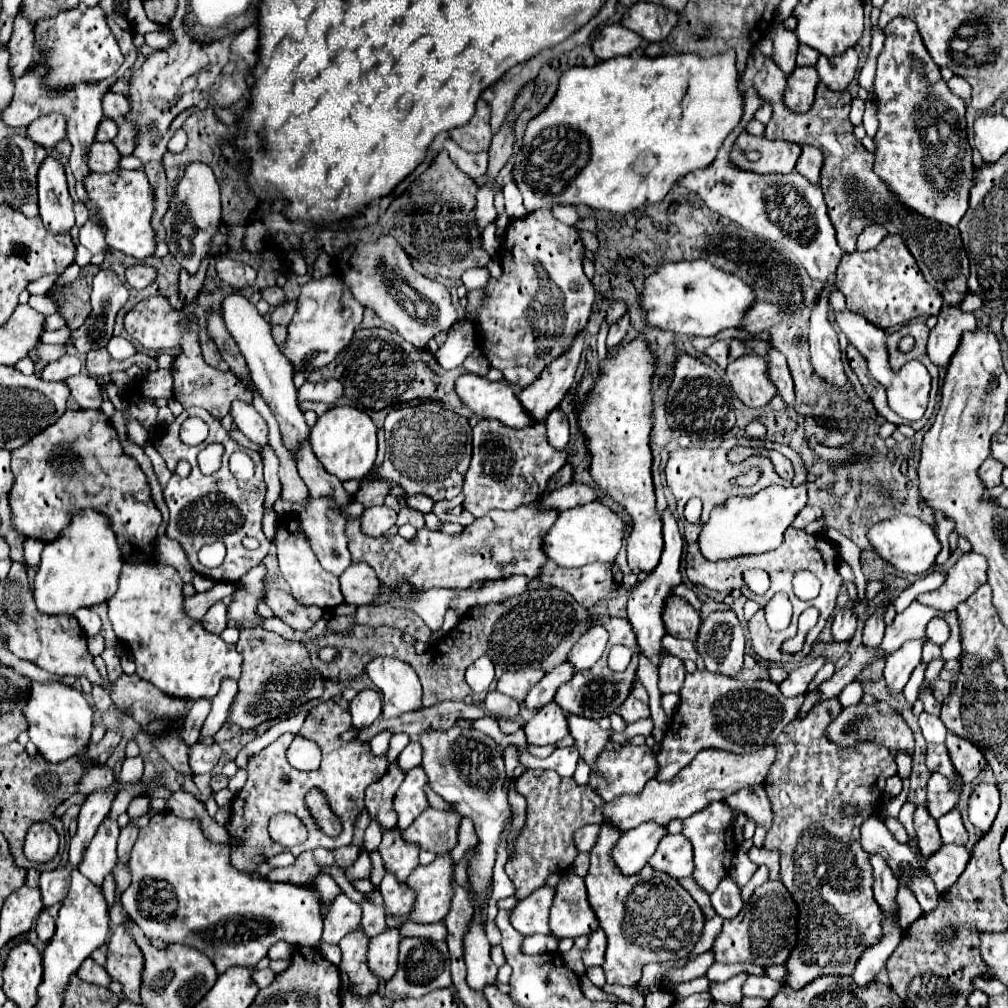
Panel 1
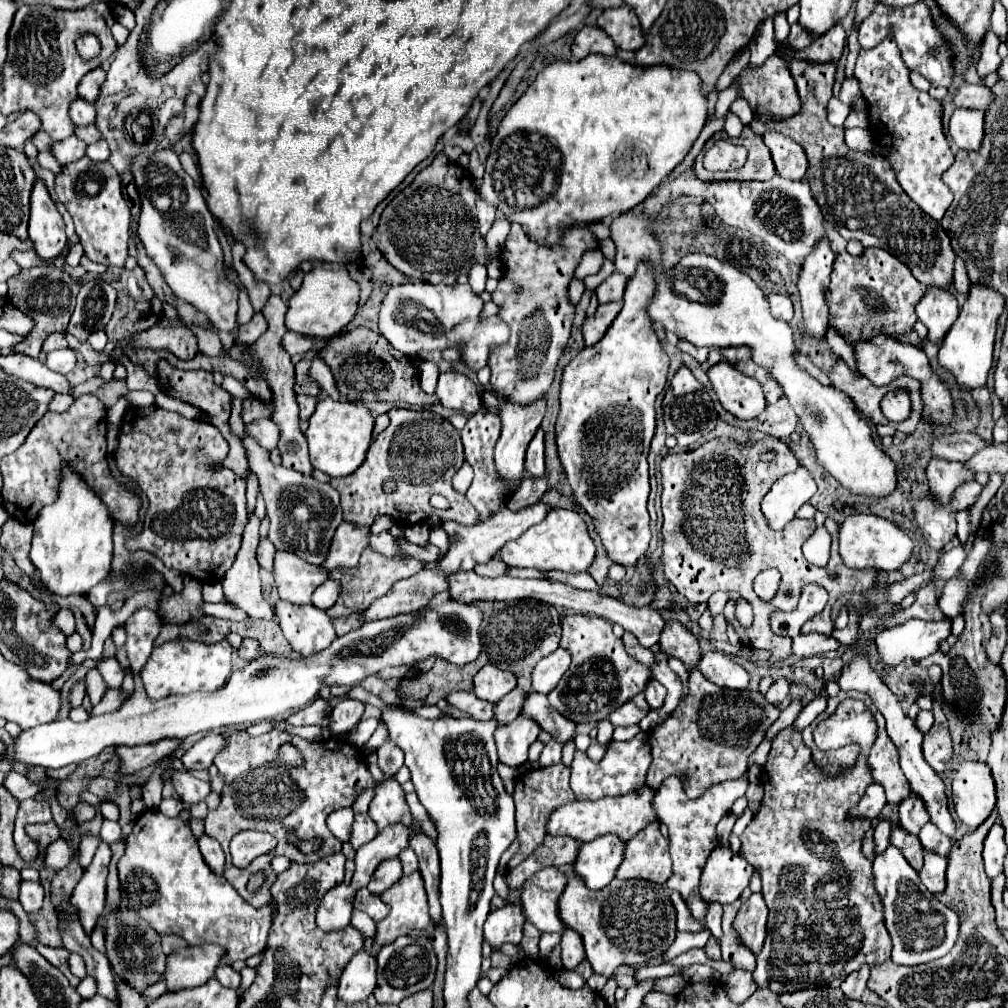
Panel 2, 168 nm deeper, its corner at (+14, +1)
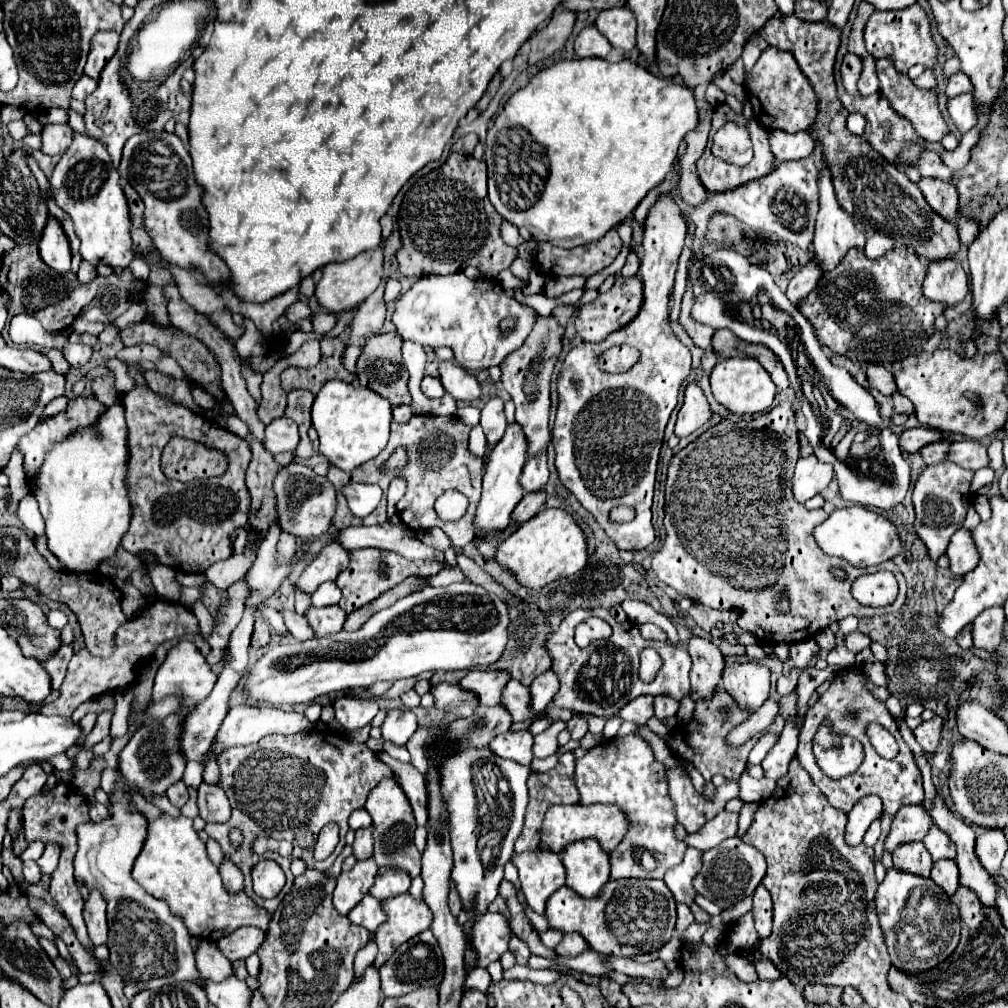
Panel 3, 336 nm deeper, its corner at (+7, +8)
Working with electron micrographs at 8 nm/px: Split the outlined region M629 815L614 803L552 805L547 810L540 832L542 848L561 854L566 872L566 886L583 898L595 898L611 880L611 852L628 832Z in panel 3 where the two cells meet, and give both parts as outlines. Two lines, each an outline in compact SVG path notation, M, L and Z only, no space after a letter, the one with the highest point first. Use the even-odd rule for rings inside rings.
M580 803L571 805L557 804L552 805L546 812L540 832L540 841L542 848L562 854L563 849L572 842L596 839L597 843L600 843L600 847L611 853L626 836L628 826L629 815L625 811L621 811L617 804L614 803L595 803L590 805L582 805Z
M596 839L578 840L568 844L561 854L562 862L566 872L566 886L576 891L583 898L595 898L600 889L611 880L611 853L606 852Z

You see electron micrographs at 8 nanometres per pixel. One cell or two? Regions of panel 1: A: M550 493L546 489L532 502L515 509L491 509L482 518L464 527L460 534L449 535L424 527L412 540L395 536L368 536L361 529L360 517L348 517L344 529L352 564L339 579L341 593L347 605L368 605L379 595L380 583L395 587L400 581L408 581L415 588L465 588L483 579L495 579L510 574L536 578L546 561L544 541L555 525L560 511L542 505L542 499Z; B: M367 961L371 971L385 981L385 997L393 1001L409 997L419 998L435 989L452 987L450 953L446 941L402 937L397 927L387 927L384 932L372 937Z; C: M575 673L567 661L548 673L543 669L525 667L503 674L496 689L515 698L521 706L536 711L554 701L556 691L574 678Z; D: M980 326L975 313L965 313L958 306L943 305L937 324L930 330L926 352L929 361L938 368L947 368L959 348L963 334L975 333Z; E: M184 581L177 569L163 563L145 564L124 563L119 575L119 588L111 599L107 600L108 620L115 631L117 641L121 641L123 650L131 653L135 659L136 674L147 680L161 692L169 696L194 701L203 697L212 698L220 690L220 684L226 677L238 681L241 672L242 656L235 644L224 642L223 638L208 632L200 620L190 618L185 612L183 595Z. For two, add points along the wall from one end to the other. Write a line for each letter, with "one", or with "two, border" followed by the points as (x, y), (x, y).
A: two, border (352, 563), (365, 562), (374, 571), (380, 582)
B: two, border (402, 937), (398, 949), (397, 969), (386, 983)
C: two, border (546, 673), (530, 689), (522, 703)
D: one
E: one

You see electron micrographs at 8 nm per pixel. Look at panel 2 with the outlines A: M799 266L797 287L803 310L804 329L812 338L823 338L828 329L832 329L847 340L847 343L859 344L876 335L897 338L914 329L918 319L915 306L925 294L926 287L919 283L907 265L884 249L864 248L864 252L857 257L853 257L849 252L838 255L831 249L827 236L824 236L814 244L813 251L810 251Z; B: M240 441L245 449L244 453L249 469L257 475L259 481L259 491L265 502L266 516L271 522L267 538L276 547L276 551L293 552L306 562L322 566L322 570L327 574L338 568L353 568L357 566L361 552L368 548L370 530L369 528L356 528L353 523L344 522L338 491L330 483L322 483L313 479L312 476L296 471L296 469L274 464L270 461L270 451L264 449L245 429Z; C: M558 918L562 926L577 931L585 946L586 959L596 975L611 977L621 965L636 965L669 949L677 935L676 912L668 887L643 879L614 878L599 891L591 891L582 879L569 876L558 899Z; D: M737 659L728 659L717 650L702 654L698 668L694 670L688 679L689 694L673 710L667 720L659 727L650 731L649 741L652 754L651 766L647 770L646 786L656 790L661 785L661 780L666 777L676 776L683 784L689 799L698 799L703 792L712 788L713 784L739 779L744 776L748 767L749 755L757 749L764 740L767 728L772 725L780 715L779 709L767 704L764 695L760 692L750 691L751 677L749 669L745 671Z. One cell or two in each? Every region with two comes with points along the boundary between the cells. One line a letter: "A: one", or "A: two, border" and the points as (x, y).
A: two, border (837, 254), (824, 291), (829, 328)
B: two, border (343, 522), (333, 531), (328, 552), (322, 565)
C: one
D: two, border (698, 667), (708, 680), (719, 686), (729, 689), (747, 690)

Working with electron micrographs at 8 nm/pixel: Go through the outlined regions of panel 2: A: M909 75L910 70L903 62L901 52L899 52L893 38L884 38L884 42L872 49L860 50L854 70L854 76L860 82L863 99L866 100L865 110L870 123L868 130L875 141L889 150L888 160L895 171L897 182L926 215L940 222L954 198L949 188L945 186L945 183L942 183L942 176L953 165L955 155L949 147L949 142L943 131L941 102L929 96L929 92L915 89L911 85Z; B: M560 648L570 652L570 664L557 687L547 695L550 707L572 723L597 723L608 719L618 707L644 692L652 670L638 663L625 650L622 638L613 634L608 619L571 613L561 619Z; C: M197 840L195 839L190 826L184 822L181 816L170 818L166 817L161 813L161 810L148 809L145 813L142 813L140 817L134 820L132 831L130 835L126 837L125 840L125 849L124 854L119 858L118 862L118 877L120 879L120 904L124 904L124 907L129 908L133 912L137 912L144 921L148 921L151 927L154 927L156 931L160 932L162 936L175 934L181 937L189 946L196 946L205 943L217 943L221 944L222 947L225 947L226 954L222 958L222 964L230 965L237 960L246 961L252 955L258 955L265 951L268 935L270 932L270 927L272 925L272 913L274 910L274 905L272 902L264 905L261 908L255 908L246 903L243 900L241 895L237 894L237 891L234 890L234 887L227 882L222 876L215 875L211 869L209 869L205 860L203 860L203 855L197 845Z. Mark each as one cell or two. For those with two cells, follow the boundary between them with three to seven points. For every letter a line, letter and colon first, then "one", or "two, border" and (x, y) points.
A: one
B: one
C: one

